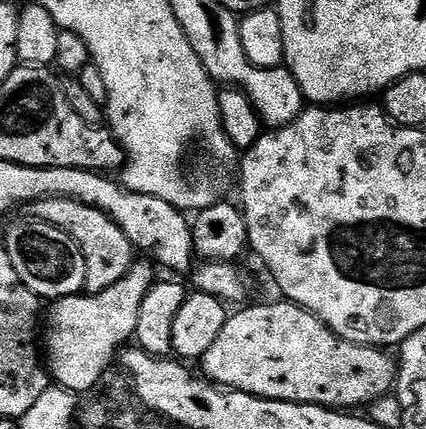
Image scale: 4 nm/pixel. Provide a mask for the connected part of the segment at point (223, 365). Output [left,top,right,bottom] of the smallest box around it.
[199,300,398,408]

